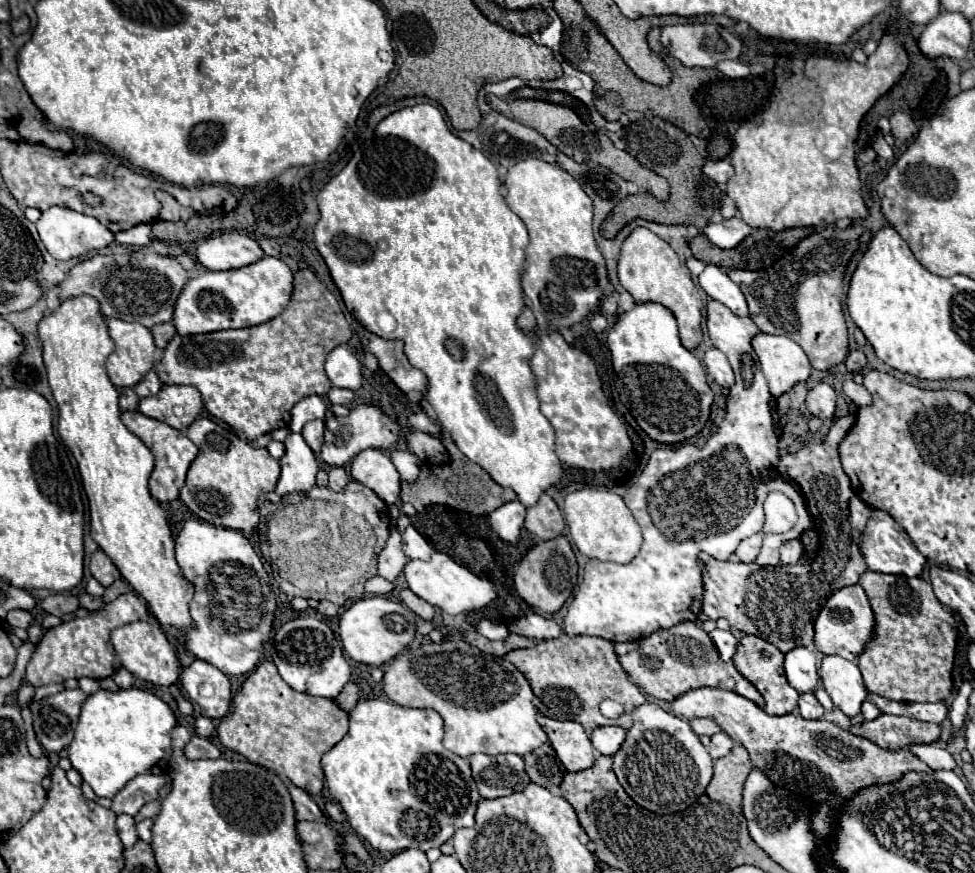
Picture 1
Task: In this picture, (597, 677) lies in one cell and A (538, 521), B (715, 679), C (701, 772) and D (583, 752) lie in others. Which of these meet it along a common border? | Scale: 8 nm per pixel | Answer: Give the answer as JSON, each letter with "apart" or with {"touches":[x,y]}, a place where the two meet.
{"A":"apart","B":{"touches":[629,677]},"C":{"touches":[632,713]},"D":{"touches":[565,720]}}

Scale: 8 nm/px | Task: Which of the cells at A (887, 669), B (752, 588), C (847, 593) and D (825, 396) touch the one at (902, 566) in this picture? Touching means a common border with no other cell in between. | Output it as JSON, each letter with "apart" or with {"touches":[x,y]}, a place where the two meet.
{"A":{"touches":[893,574]},"B":{"touches":[861,554]},"C":"apart","D":"apart"}

